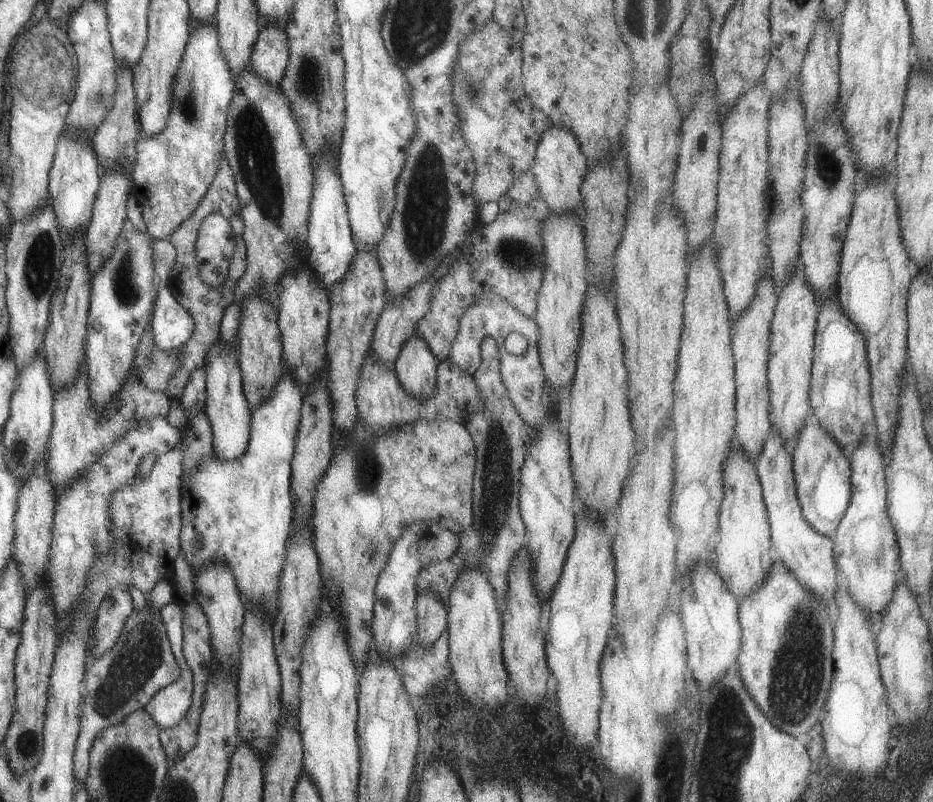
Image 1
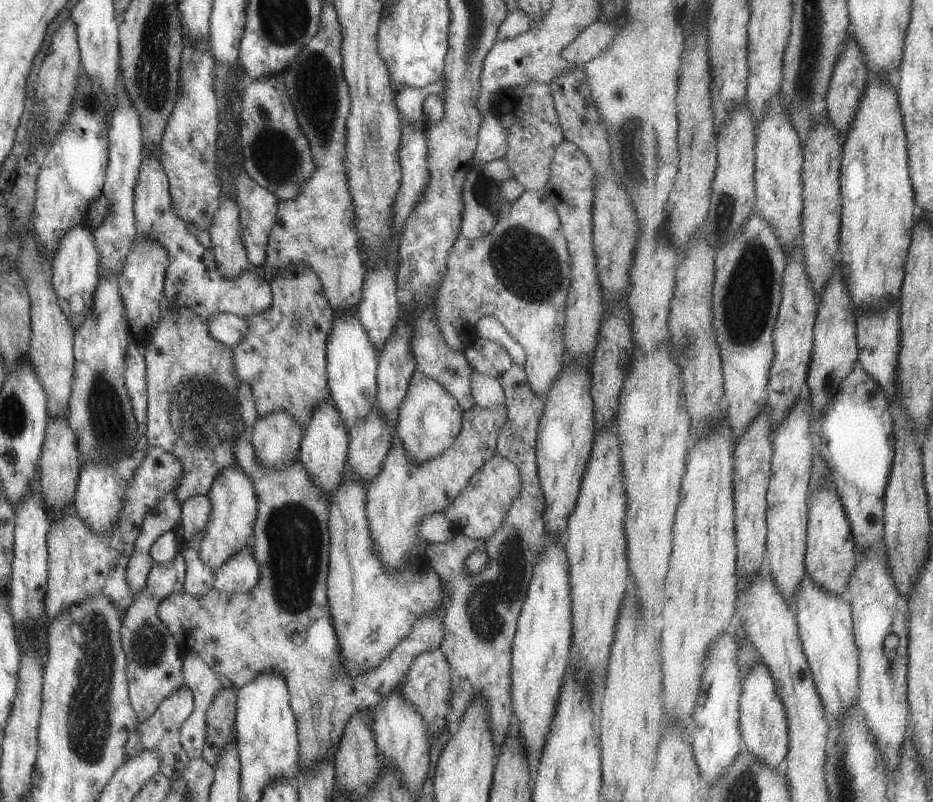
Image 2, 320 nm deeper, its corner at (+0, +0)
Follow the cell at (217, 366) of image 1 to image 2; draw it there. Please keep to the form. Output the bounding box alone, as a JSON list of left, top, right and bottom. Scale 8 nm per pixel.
[197,466,257,569]

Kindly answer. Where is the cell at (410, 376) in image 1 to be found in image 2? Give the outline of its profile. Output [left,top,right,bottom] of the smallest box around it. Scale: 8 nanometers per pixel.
[396,371,462,465]

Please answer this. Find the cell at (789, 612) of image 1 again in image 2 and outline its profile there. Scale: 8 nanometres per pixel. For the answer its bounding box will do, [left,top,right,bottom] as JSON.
[740,662,790,771]

